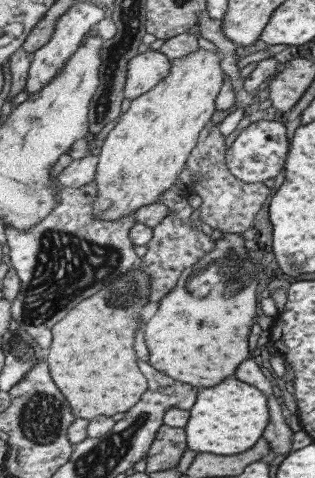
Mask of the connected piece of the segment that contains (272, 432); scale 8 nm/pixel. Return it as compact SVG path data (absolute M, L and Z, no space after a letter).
M276 394L268 397L270 423L264 431L264 439L268 439L276 456L288 454L292 449L293 433L296 427L289 426L282 416L282 406L276 401Z

